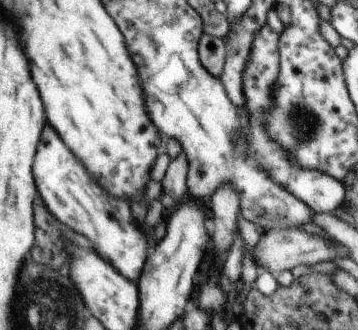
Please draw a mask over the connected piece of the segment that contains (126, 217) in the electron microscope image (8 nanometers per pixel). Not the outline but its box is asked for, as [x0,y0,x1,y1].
[33,124,149,282]

